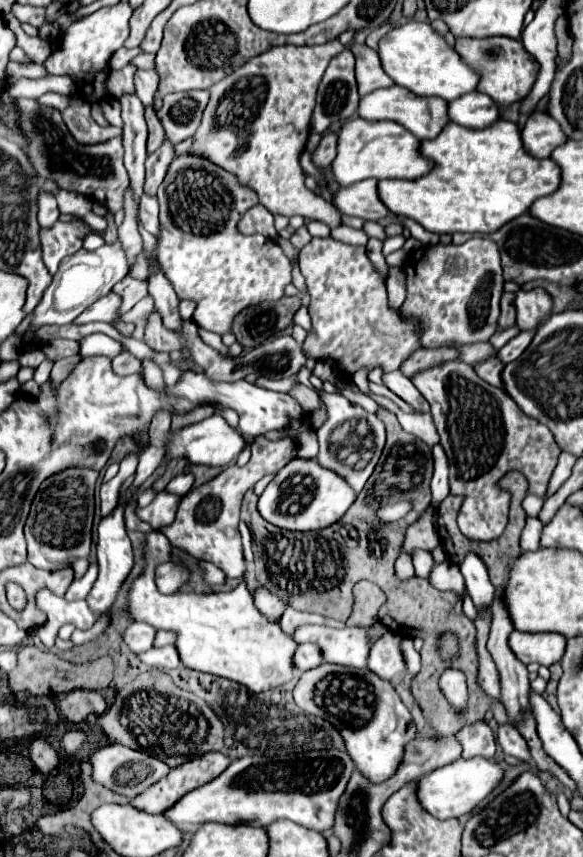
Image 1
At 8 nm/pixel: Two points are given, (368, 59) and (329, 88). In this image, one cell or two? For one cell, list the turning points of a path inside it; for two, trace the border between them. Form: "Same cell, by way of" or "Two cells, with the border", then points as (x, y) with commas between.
Two cells, with the border (350, 47), (351, 52), (353, 52), (353, 54), (355, 55), (356, 60), (355, 74), (360, 99)

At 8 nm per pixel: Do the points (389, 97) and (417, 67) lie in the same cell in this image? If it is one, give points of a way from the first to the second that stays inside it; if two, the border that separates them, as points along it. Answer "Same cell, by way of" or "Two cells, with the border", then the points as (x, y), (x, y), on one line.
Two cells, with the border (396, 85), (411, 90), (417, 96), (439, 97), (447, 100), (449, 103)

